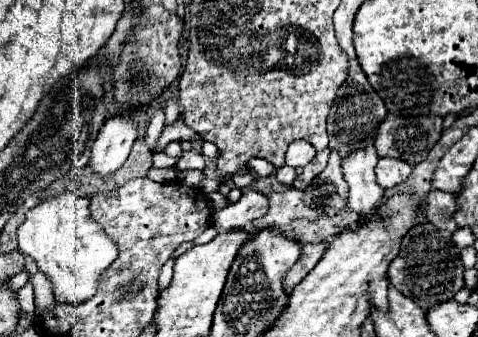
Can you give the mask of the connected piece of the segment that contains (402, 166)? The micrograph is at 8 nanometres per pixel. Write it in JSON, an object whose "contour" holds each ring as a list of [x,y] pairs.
{"contour":[[[380,158],[376,164],[376,182],[382,188],[392,188],[408,180],[412,166],[398,158]]]}

